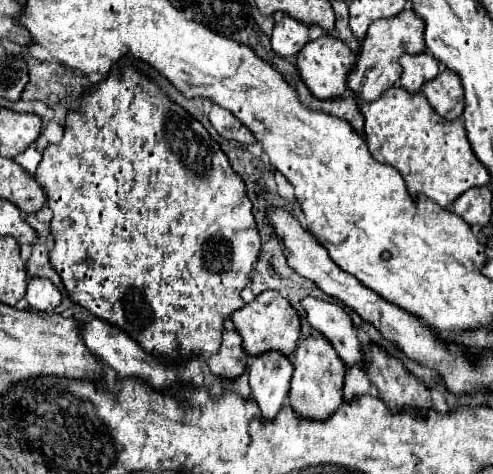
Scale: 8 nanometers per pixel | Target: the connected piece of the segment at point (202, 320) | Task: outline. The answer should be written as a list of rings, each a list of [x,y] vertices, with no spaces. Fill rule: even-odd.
[[[122,66],[110,72],[108,78],[96,86],[96,90],[90,90],[84,96],[80,104],[80,112],[72,110],[66,116],[62,142],[50,144],[44,150],[42,162],[38,164],[34,178],[46,190],[48,206],[54,214],[50,222],[50,230],[54,234],[54,248],[50,250],[50,264],[60,274],[62,284],[74,304],[80,304],[88,312],[92,312],[96,318],[102,318],[118,326],[132,340],[136,340],[142,346],[142,350],[146,350],[152,356],[184,360],[184,358],[204,356],[204,354],[212,356],[218,352],[222,344],[224,322],[232,316],[232,312],[244,306],[240,292],[250,282],[250,270],[252,270],[252,264],[258,260],[262,244],[260,244],[260,236],[258,236],[256,222],[252,216],[252,204],[246,198],[246,188],[244,188],[242,178],[230,168],[226,154],[210,138],[210,134],[200,122],[196,122],[184,108],[170,102],[168,96],[144,74],[140,74],[132,66]]]

